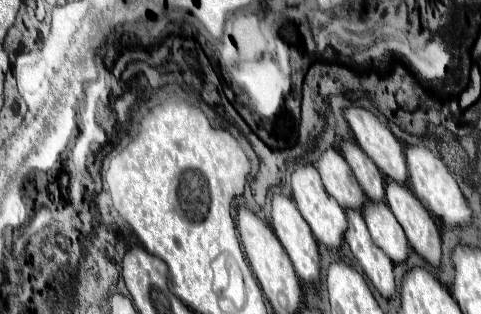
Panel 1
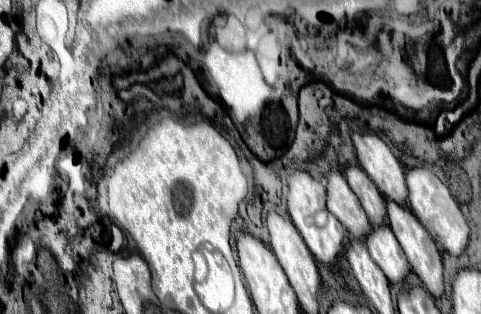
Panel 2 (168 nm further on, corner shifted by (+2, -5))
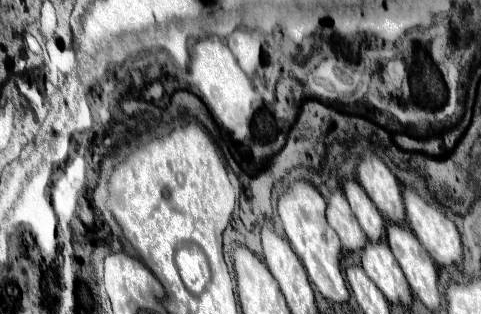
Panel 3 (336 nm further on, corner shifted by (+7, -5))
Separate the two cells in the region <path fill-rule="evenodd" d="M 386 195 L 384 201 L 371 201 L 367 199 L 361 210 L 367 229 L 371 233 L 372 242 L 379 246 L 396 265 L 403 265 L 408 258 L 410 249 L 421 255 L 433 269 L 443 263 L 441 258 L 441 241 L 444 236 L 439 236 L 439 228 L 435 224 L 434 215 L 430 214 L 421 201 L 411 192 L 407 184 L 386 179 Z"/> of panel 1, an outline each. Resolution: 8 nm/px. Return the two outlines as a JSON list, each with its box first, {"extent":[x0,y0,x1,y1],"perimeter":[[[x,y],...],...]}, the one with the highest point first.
[{"extent":[384,179,444,269],"perimeter":[[[386,179],[385,191],[384,201],[407,235],[410,247],[436,269],[444,262],[441,258],[444,236],[439,236],[434,215],[425,209],[407,184]]]},{"extent":[361,199,410,265],"perimeter":[[[367,199],[361,210],[367,229],[371,233],[372,242],[379,246],[396,265],[403,265],[410,253],[407,235],[404,234],[395,214],[386,201]]]}]

